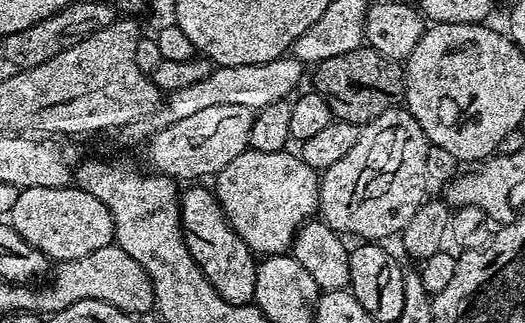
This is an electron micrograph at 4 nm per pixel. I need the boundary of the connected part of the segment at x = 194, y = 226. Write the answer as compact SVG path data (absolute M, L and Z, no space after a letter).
M193 184L188 191L180 195L180 225L186 240L186 246L190 250L196 264L201 267L203 275L213 285L214 290L227 303L234 306L250 305L254 301L256 290L256 268L258 266L255 255L245 244L243 238L237 236L236 232L227 222L227 218L216 200L214 191L207 189L203 184Z

